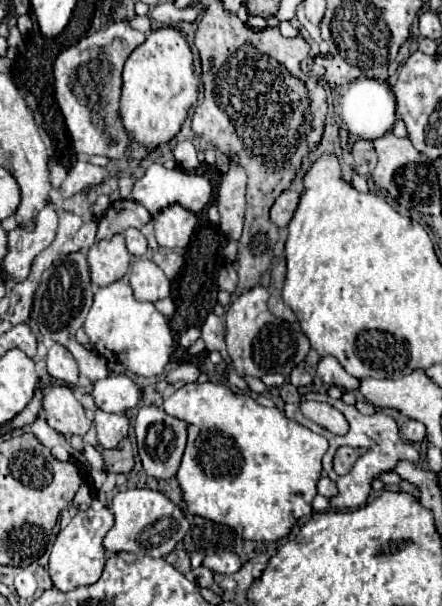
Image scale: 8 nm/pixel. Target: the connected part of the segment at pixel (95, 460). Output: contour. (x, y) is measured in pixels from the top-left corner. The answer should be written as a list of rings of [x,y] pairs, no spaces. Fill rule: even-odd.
[[[85,445],[85,459],[89,461],[89,465],[97,471],[105,471],[105,461],[101,457],[101,453],[97,449],[93,449],[91,445]]]

